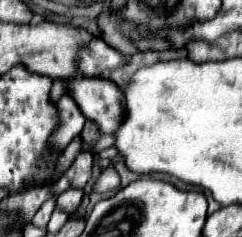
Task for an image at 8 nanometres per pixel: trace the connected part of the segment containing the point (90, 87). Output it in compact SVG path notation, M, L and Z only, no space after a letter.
M75 77L69 79L67 93L77 101L83 115L95 121L103 133L117 131L121 125L121 115L125 115L125 95L121 95L121 87L115 81L103 77Z

